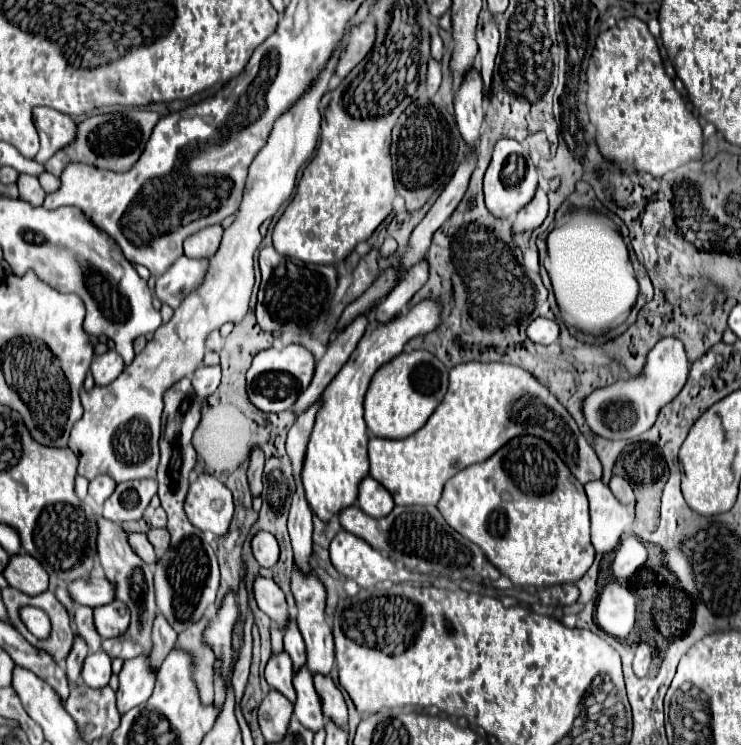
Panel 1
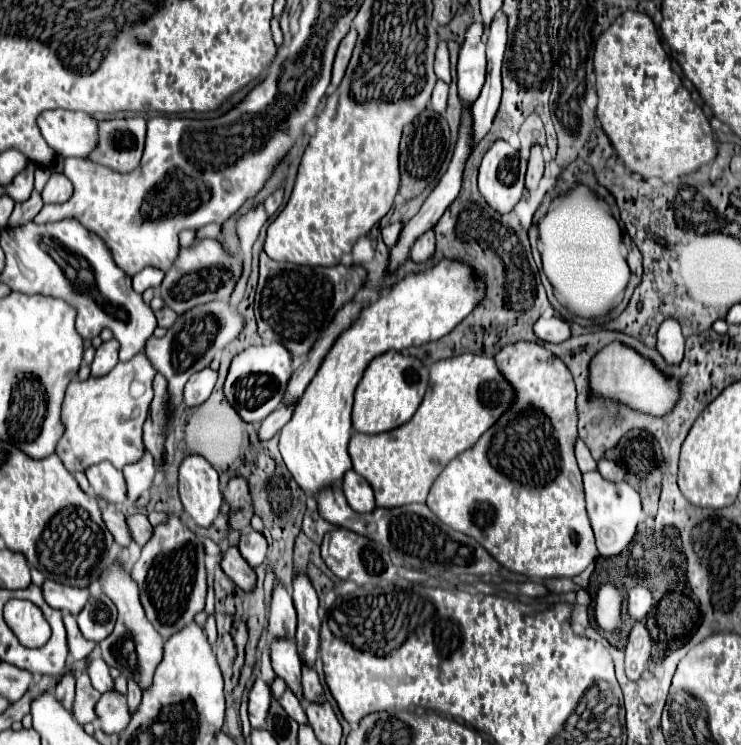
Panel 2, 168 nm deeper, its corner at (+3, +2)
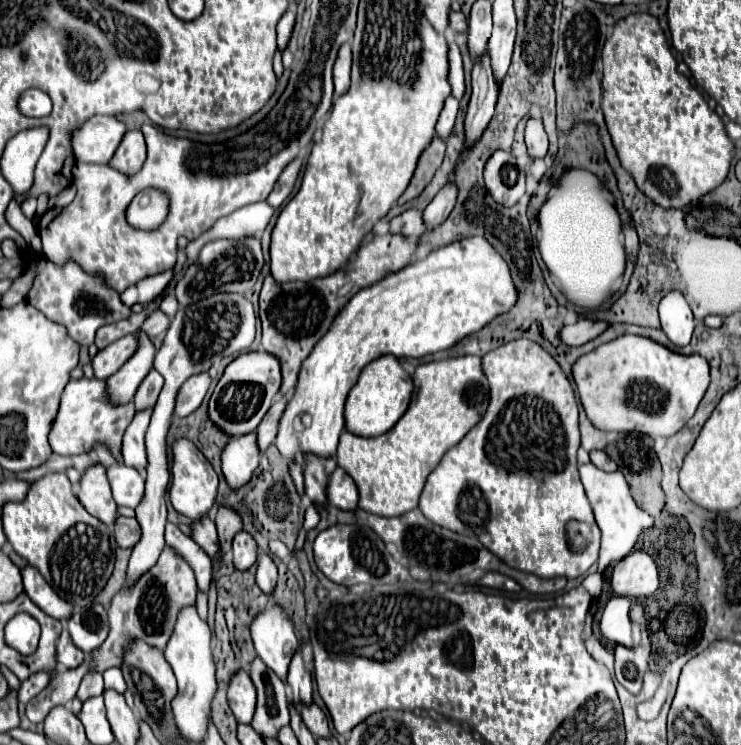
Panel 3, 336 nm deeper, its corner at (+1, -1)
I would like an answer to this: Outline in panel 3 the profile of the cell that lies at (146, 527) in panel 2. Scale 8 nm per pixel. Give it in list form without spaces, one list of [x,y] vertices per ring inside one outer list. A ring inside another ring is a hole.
[[[118,516],[114,522],[114,538],[120,548],[132,548],[140,538],[140,528],[134,518]]]

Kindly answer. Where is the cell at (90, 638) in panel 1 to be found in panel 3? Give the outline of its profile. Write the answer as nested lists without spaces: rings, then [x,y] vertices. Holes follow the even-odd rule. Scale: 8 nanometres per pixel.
[[[62,630],[60,638],[56,642],[56,662],[58,662],[58,666],[70,670],[70,668],[78,668],[82,664],[82,660],[84,660],[84,652],[78,650],[72,644],[68,630]]]

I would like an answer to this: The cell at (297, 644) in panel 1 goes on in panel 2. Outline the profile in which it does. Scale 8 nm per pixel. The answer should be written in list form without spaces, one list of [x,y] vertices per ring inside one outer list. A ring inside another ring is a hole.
[[[276,583],[268,615],[268,635],[270,637],[292,637],[296,639],[296,609],[292,605],[292,595]]]

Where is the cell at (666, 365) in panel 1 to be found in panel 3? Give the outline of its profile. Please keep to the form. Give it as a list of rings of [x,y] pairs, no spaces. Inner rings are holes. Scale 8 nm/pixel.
[[[678,290],[668,292],[660,300],[658,312],[660,312],[662,330],[676,346],[684,346],[686,342],[690,342],[696,322],[694,322],[692,310],[688,306],[688,300],[684,298],[682,292],[678,292]]]

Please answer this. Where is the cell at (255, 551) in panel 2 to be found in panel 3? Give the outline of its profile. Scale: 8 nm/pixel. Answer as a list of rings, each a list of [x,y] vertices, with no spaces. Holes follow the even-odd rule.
[[[238,532],[234,536],[234,542],[232,542],[232,562],[234,562],[234,568],[236,570],[248,570],[252,564],[256,564],[256,556],[258,556],[258,546],[256,542],[252,540],[250,534],[246,532]]]

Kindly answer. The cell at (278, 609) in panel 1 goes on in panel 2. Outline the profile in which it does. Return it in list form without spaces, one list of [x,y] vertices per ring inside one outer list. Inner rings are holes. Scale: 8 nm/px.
[[[230,547],[230,549],[224,553],[220,565],[222,565],[224,573],[226,573],[240,589],[244,589],[246,593],[250,593],[250,591],[256,589],[256,573],[254,573],[254,569],[244,561],[244,557],[240,555],[240,551],[238,551],[236,547]]]

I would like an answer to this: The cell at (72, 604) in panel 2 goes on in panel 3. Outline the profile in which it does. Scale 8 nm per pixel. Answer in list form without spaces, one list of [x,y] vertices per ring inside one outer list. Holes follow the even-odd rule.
[[[24,566],[22,570],[22,586],[24,586],[24,594],[30,596],[32,602],[36,602],[36,606],[40,610],[44,610],[46,614],[50,614],[52,618],[60,620],[60,618],[70,618],[72,614],[72,606],[68,602],[64,602],[48,584],[46,580],[40,576],[40,572],[34,566]]]

